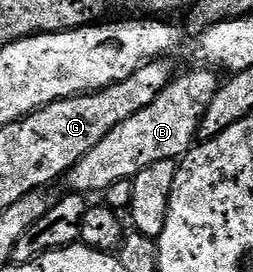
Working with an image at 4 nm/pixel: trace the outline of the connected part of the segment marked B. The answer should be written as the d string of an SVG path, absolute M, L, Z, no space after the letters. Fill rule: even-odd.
M196 70L200 71L190 71L186 75L177 74L166 90L158 97L154 97L154 101L150 105L146 105L146 109L138 109L138 113L134 113L134 117L126 117L126 121L122 121L122 125L110 129L110 133L106 133L106 137L102 141L98 141L98 145L94 145L94 149L90 149L90 153L86 153L86 157L77 161L68 172L66 182L72 186L69 188L76 193L89 193L88 191L104 193L115 182L123 179L135 179L138 173L142 173L142 169L154 165L154 161L179 160L187 155L197 142L202 117L206 113L210 101L214 101L216 91L222 82L221 76L215 70Z

